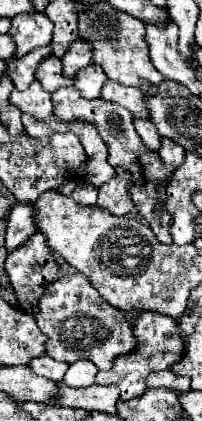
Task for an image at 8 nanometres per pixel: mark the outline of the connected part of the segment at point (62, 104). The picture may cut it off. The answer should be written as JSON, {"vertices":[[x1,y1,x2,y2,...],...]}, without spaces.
{"vertices":[[68,86,68,88,58,88,56,92,50,94,52,96,52,104,54,104,54,116,60,118,62,122,90,122,96,126,100,138,106,142,108,146,108,162,112,166,122,166,126,170,132,172,134,176,134,186,130,188,130,194,132,194,132,200,134,200,134,206,138,208,138,212,142,214,142,218,150,224,150,228,154,230,154,234,158,236,160,242,164,244,170,244,170,214,166,212,166,208,162,210,162,214,156,212,158,208,158,194,156,194,156,186,168,178,174,168,164,164,160,160,160,156,152,150,148,150,140,136,136,134,134,130,134,124,132,124,132,116,126,108,118,106,118,104,112,104,112,102,104,102,104,100,86,100,80,96,80,92,74,88,74,86]]}

